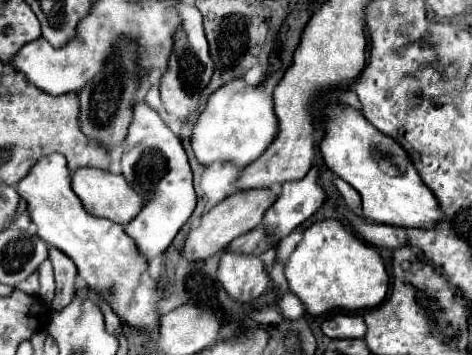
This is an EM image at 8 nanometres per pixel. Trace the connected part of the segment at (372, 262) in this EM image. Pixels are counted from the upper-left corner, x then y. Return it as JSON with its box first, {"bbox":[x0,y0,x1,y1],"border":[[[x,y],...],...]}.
{"bbox":[285,220,389,316],"border":[[[323,220],[309,226],[303,240],[285,264],[289,290],[299,296],[311,316],[333,310],[367,310],[379,306],[389,290],[389,276],[381,254],[351,234],[339,220]]]}

